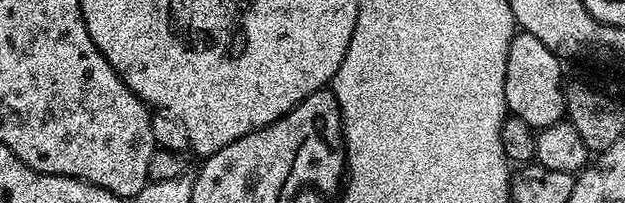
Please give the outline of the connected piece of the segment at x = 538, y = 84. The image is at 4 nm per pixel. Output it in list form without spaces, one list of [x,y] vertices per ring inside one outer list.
[[[519,30],[508,49],[508,65],[504,77],[504,97],[509,114],[520,117],[532,129],[541,129],[563,122],[566,114],[566,92],[562,83],[562,67],[553,55],[532,33]]]

